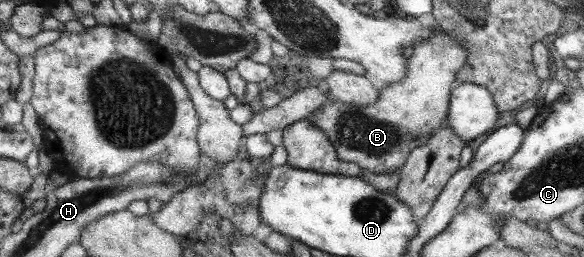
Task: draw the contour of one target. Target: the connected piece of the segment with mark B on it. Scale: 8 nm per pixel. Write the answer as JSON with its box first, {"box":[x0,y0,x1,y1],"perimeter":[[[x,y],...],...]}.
{"box":[306,25,467,174],"perimeter":[[[434,25],[434,31],[426,39],[417,41],[412,49],[412,55],[407,58],[406,77],[396,84],[382,88],[379,98],[372,105],[360,107],[329,98],[327,103],[306,117],[324,132],[335,148],[338,159],[355,164],[362,172],[388,174],[399,170],[407,162],[412,150],[426,144],[436,131],[446,125],[444,121],[446,113],[449,113],[448,97],[452,96],[450,85],[454,81],[454,75],[466,65],[467,51],[458,40],[451,38],[438,25]]]}

